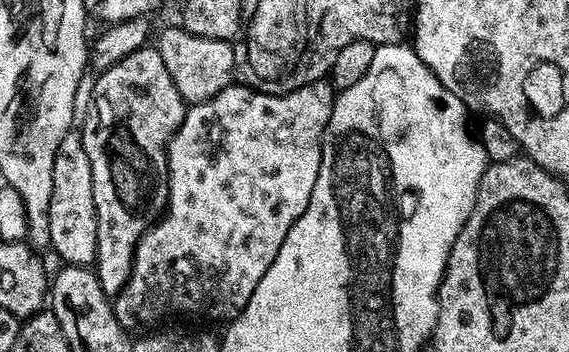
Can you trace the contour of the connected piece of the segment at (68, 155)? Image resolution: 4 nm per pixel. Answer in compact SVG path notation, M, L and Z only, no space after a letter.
M76 130L69 131L67 136L62 138L62 142L58 146L58 154L54 158L54 187L50 193L50 248L51 251L56 251L61 256L61 261L64 264L82 264L92 266L96 263L96 251L98 250L98 218L94 210L94 174L90 174L90 157L86 155L86 146L82 139L81 133Z

